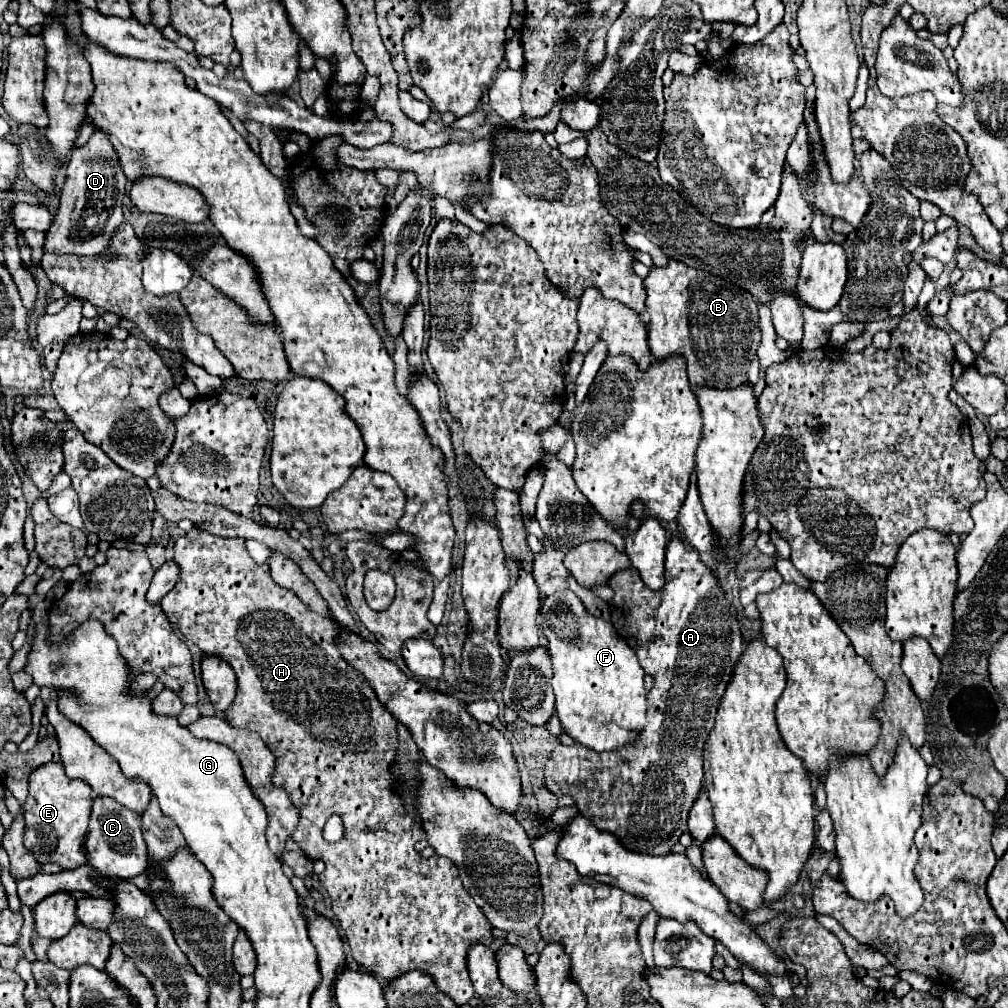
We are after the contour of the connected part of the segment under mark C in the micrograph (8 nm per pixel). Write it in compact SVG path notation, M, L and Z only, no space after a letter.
M97 795L93 799L89 833L85 837L87 863L101 877L131 879L147 869L147 845L141 835L141 815L117 803L113 797Z

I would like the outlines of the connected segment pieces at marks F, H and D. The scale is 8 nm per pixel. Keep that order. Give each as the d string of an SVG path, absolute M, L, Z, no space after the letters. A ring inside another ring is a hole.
M573 591L555 593L547 597L541 605L541 627L549 641L549 655L553 661L553 691L555 691L555 709L561 721L563 731L593 751L617 751L627 743L635 743L639 733L645 727L645 687L643 687L643 669L633 655L633 649L621 639L615 627L603 619L595 619L587 613L585 605Z
M191 529L189 533L185 533L183 537L179 537L173 545L175 553L173 553L173 561L179 565L179 581L175 583L175 587L161 599L161 609L165 611L165 615L169 617L169 621L181 631L181 635L185 639L191 639L203 653L213 653L223 657L235 671L237 675L237 695L233 705L225 711L227 721L233 727L241 727L241 729L251 729L257 731L261 735L261 739L265 741L265 745L271 749L271 753L275 755L275 769L271 775L271 783L285 789L287 795L291 797L293 805L299 811L299 823L297 829L293 831L291 839L303 849L303 853L309 859L321 859L327 869L325 873L319 875L319 881L323 885L323 889L329 893L331 897L331 907L335 917L339 919L341 929L345 931L347 943L351 947L353 959L365 967L369 973L373 975L381 975L385 981L395 979L397 975L403 975L405 971L415 971L421 969L425 973L429 973L433 977L433 981L437 983L437 987L441 991L445 991L457 1005L465 1005L469 1003L469 999L475 995L469 973L467 973L467 963L465 963L465 955L471 943L485 943L491 945L493 933L491 933L491 923L485 919L481 907L477 907L477 903L473 901L473 897L463 889L463 883L459 879L459 871L457 866L448 858L441 856L432 856L430 859L423 859L419 857L419 853L413 849L413 845L421 839L425 839L425 831L421 827L421 823L415 817L409 817L407 811L403 809L403 803L395 791L395 783L393 777L389 773L389 767L393 763L395 757L395 747L397 747L397 721L393 719L393 715L377 701L373 689L369 689L367 679L355 671L349 663L345 663L345 659L341 657L341 653L337 651L335 639L339 635L339 625L335 623L335 619L331 617L323 617L319 613L313 613L293 591L279 587L269 573L269 565L257 565L247 549L243 547L243 539L217 539L215 535L209 535L205 531L197 531ZM331 815L339 815L343 819L343 839L339 839L335 845L329 845L323 835L321 829L325 825L325 821Z
M97 131L91 139L71 153L67 165L67 181L61 193L61 205L55 215L55 223L45 237L47 253L75 253L75 255L95 255L109 247L113 233L123 223L121 201L127 193L127 177L121 169L115 147L111 145L107 133Z

